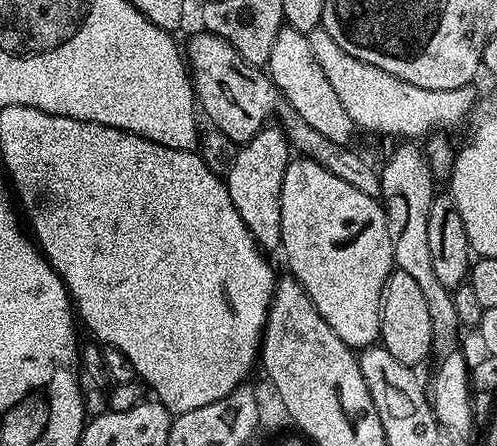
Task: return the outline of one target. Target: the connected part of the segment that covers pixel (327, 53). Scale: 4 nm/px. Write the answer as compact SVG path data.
M322 27L308 33L308 37L315 62L319 62L323 74L327 74L331 90L335 90L339 102L343 102L343 110L351 114L358 129L382 132L385 136L401 136L397 138L428 137L438 129L453 127L469 111L474 111L477 92L473 84L459 86L455 90L423 90L423 86L411 86L411 82L403 82L403 78L380 72L375 66L347 54L347 50L343 50L339 42L335 42L335 38L331 38L331 34L327 34Z

